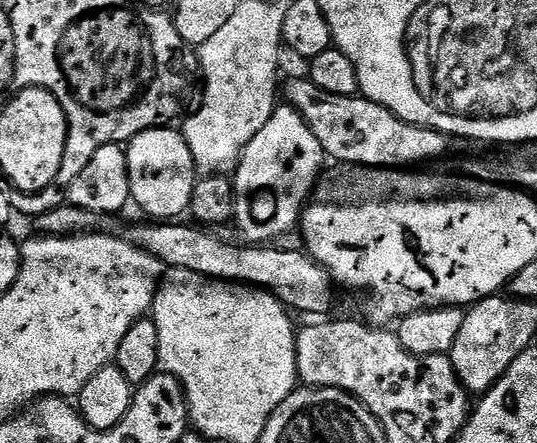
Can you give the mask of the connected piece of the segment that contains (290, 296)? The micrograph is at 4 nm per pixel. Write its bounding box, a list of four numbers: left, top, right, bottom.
[124,221,335,317]

